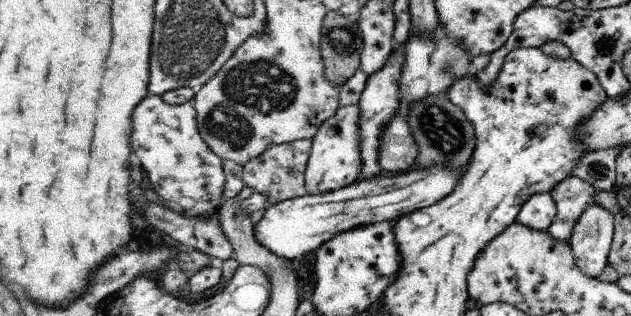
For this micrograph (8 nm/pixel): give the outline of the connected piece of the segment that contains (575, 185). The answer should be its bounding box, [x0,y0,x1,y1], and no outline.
[547,176,597,241]

